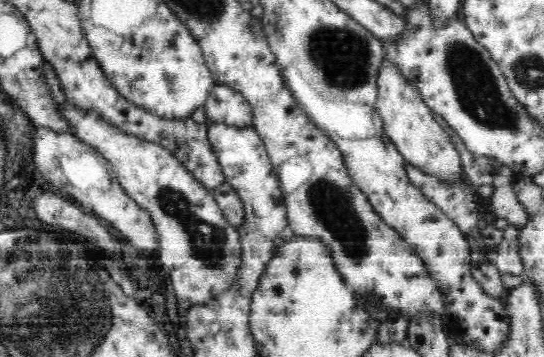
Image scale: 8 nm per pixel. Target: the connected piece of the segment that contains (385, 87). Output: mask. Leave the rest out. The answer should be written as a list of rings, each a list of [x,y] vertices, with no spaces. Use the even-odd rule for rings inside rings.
[[[383,58],[378,67],[375,111],[383,121],[383,131],[406,161],[426,173],[445,179],[463,177],[460,158],[451,137],[434,117],[435,111],[426,105],[418,87],[401,72],[400,66],[392,58]]]

